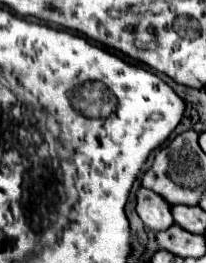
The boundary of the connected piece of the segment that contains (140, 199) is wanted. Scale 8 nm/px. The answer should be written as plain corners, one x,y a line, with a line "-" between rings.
140,187
136,193
136,213
142,223
152,231
162,231
174,225
174,217
170,215
170,205
156,193

